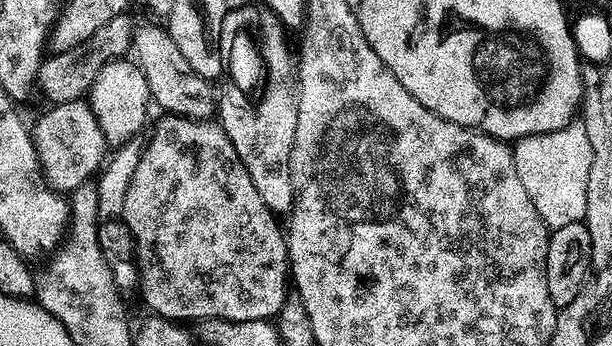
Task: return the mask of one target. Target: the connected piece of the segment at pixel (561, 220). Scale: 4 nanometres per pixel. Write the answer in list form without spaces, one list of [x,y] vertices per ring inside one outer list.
[[[561,128],[551,132],[535,134],[531,137],[521,137],[513,147],[515,158],[515,170],[518,178],[522,181],[522,186],[534,202],[535,209],[543,218],[545,225],[549,229],[555,230],[562,226],[581,223],[586,212],[586,185],[590,176],[590,165],[593,161],[593,147],[590,146],[589,136],[582,128],[576,129]]]

